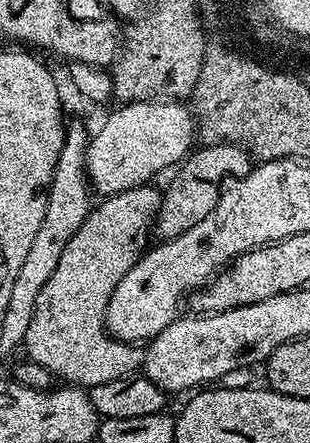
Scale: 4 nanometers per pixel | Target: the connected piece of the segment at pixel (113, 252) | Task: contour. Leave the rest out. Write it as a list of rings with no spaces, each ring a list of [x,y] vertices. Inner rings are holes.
[[[154,184],[133,186],[119,194],[103,197],[102,203],[99,206],[97,203],[91,209],[89,218],[76,232],[76,236],[68,240],[60,256],[60,264],[56,264],[56,272],[52,272],[48,284],[44,284],[36,300],[36,312],[32,312],[32,320],[28,324],[24,350],[30,353],[27,354],[29,361],[44,364],[44,368],[48,368],[55,379],[89,388],[96,384],[108,384],[108,380],[120,380],[135,373],[143,365],[143,347],[113,338],[106,328],[106,313],[116,284],[124,280],[124,272],[128,272],[128,268],[132,268],[132,264],[136,264],[148,249],[146,233],[152,230],[158,210],[162,207],[163,191],[156,187]]]

